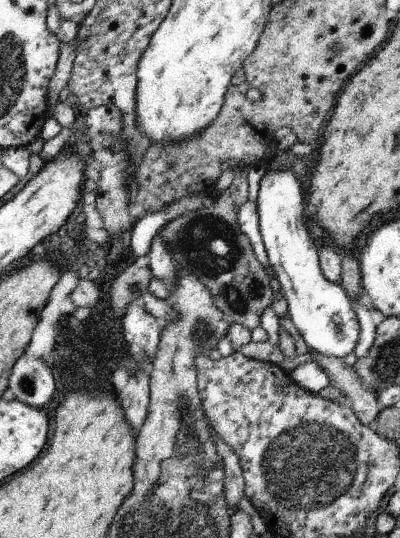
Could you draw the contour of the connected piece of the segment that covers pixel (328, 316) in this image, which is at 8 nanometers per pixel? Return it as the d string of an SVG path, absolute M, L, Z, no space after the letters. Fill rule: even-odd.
M284 167L269 170L259 182L259 191L255 203L259 212L259 229L271 268L275 271L276 278L281 286L281 293L288 303L287 316L290 316L304 342L310 348L320 354L343 359L348 353L354 352L356 346L358 346L358 336L361 331L359 317L351 297L347 295L347 291L340 284L337 285L326 280L326 277L322 274L319 263L320 246L306 230L306 224L304 224L304 192L302 192L302 184L300 184L298 176L294 174L294 170Z

